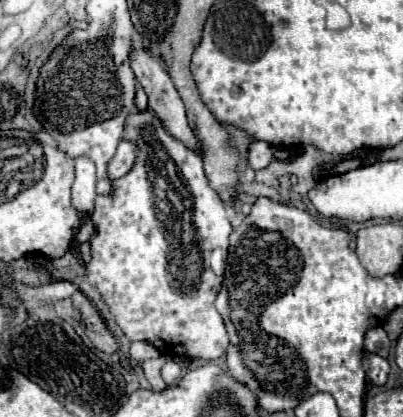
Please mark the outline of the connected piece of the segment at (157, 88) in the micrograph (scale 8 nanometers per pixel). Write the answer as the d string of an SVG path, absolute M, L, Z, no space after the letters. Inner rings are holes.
M135 50L133 58L131 58L131 68L139 80L139 84L143 86L147 98L149 98L149 110L161 120L163 128L177 138L179 142L183 142L189 150L201 154L201 142L197 140L195 132L191 130L189 122L187 122L187 114L185 114L185 106L181 104L181 96L177 96L177 90L173 88L173 80L169 80L169 74L165 72L165 68L147 52L147 50Z

